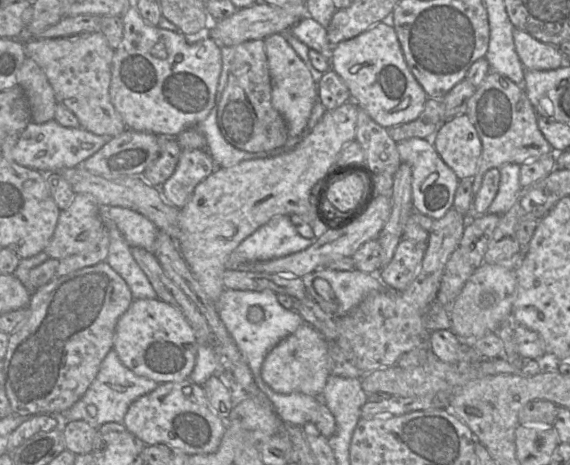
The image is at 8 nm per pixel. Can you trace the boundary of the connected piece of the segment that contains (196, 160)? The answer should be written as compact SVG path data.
M182 149L179 163L163 185L154 186L166 202L181 209L191 197L195 187L216 168L207 150Z

